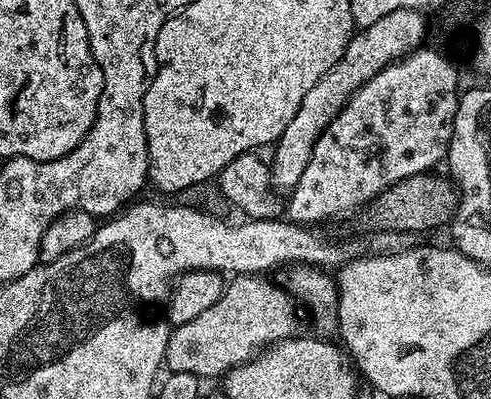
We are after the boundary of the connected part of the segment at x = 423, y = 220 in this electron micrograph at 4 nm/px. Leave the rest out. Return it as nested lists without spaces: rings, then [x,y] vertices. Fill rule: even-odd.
[[[423,173],[411,175],[387,188],[366,211],[369,227],[376,231],[392,231],[400,234],[416,234],[443,227],[455,215],[458,204],[458,189],[448,177],[439,174]]]

